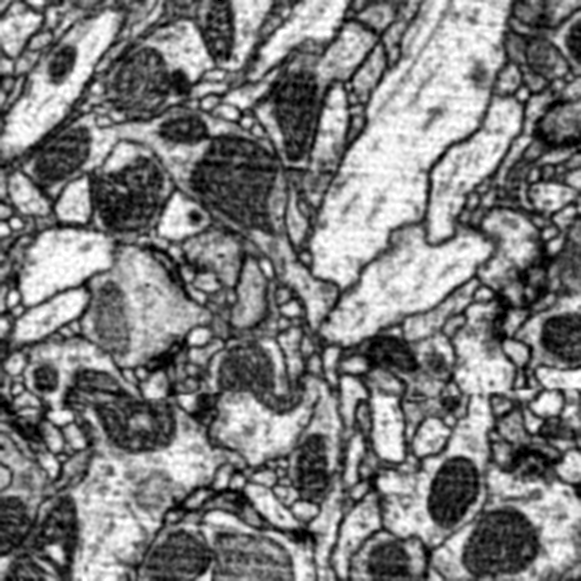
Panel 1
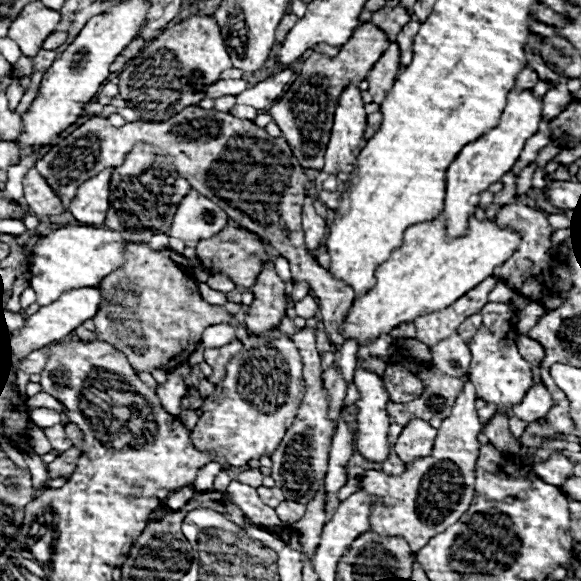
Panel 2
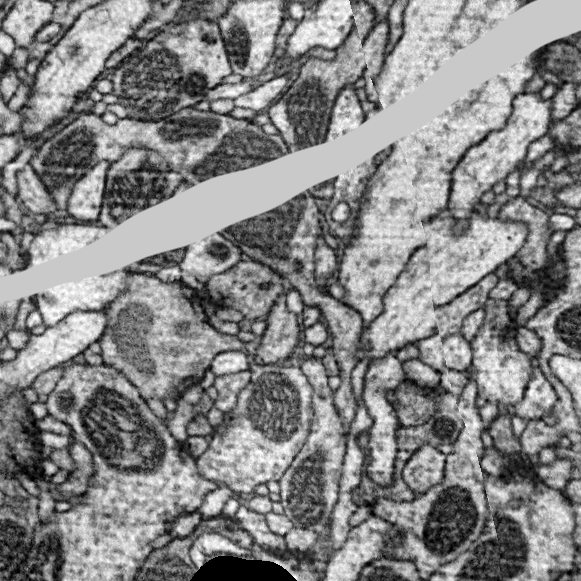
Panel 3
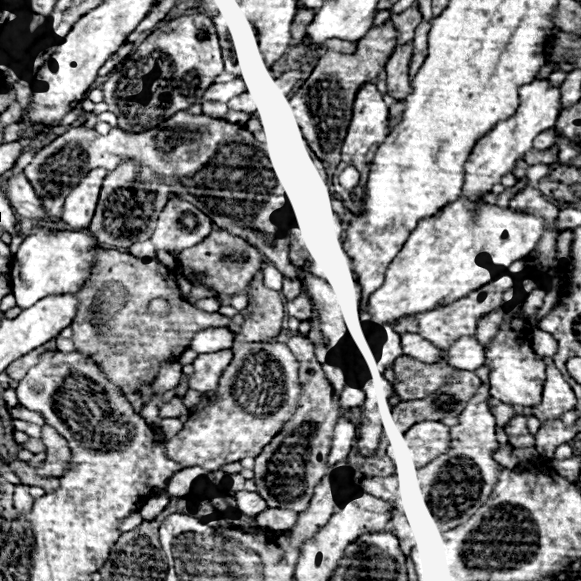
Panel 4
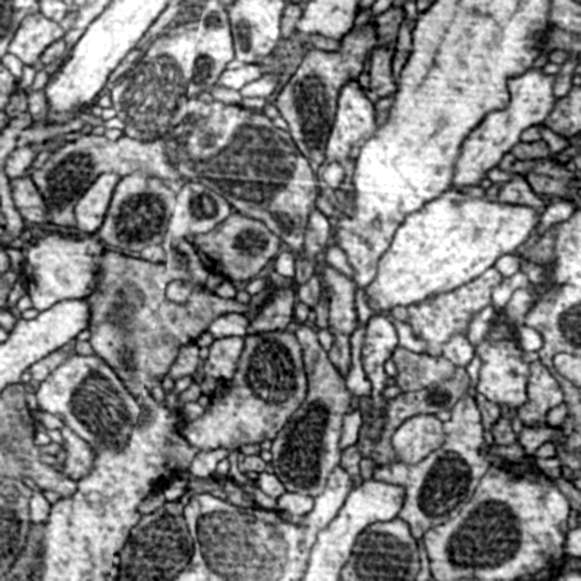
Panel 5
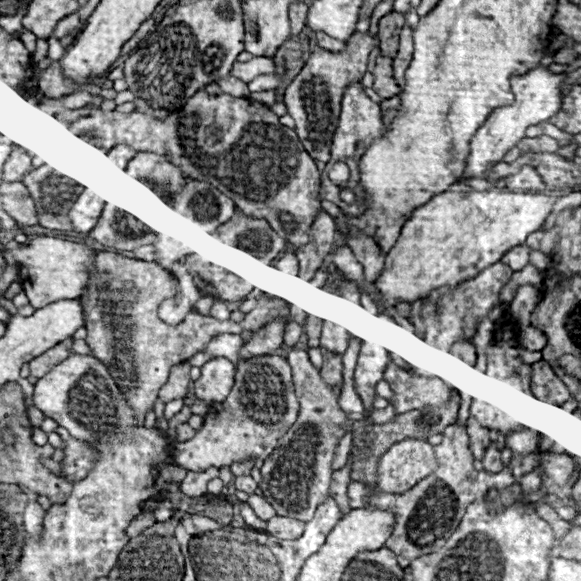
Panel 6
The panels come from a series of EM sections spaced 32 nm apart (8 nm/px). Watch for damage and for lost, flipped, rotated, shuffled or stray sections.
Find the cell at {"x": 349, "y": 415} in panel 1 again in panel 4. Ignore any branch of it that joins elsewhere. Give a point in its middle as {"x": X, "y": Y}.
{"x": 221, "y": 167}

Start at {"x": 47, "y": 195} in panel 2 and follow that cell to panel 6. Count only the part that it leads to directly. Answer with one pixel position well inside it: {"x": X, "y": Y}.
{"x": 16, "y": 202}

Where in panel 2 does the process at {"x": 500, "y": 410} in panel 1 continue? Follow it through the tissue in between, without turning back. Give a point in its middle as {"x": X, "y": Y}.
{"x": 486, "y": 413}

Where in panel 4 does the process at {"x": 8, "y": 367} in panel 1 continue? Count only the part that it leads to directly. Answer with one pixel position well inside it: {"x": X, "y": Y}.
{"x": 20, "y": 368}

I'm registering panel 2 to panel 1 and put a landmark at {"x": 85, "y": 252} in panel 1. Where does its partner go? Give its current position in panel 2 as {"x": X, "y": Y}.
{"x": 100, "y": 251}

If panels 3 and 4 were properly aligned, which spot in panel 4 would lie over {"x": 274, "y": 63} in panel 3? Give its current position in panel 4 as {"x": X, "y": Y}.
{"x": 288, "y": 53}

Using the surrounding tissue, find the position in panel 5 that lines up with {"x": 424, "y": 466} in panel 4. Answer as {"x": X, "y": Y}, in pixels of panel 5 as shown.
{"x": 417, "y": 459}

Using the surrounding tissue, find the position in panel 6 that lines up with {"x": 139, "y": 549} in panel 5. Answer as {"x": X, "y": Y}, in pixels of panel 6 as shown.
{"x": 129, "y": 572}

